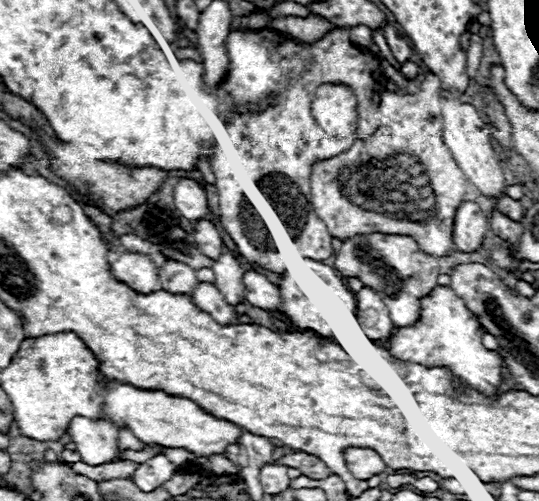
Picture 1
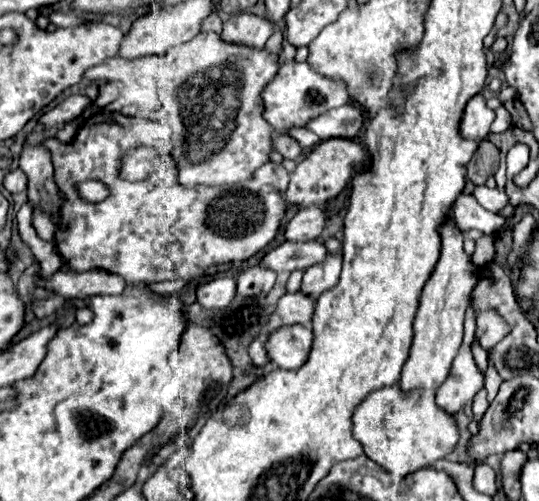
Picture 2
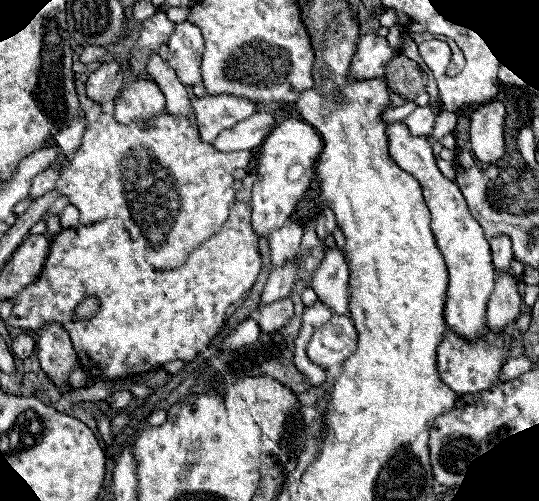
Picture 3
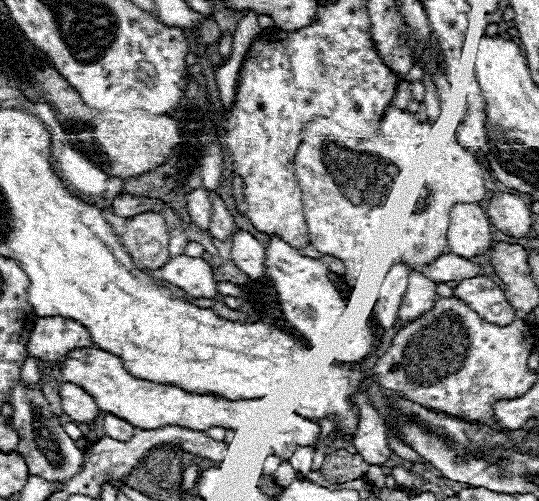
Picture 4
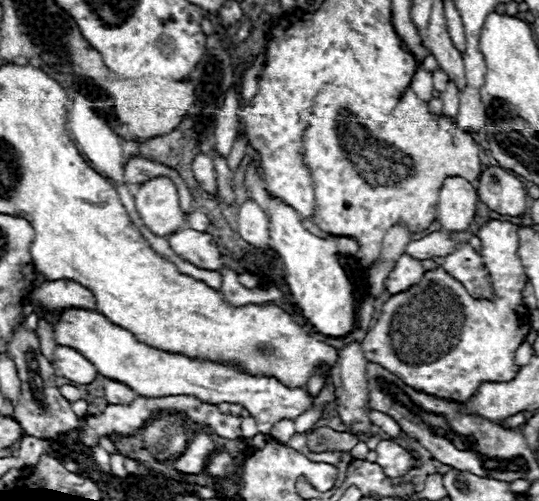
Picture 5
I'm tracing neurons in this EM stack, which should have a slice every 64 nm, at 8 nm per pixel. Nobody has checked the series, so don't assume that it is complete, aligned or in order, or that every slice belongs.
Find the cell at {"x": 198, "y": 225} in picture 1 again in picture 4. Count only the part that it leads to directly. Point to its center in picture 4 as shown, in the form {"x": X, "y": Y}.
{"x": 199, "y": 208}

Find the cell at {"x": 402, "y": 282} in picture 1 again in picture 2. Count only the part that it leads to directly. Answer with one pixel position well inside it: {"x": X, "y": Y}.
{"x": 298, "y": 93}

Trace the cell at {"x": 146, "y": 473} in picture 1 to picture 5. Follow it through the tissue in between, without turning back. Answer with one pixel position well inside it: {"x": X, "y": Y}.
{"x": 117, "y": 392}

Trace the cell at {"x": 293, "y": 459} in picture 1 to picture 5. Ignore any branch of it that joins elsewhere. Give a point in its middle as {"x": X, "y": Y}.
{"x": 320, "y": 440}

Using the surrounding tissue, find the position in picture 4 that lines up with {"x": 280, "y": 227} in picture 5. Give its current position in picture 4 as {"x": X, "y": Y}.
{"x": 267, "y": 249}

